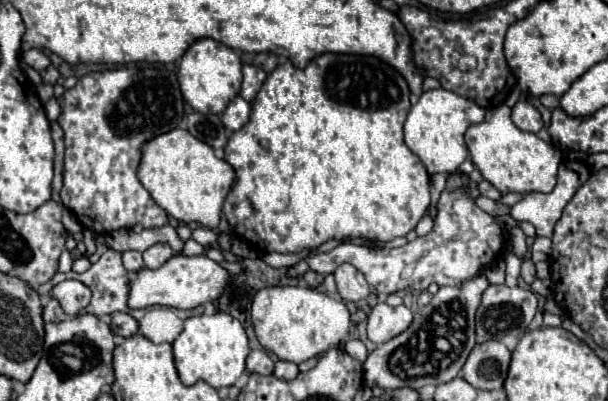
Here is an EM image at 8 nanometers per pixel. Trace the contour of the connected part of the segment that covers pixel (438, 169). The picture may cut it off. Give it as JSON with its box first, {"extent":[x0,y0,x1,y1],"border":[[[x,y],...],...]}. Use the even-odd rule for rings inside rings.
{"extent":[404,88,484,174],"border":[[[444,88],[428,90],[410,108],[410,114],[404,124],[404,142],[422,160],[428,174],[452,174],[468,156],[464,144],[466,128],[482,120],[484,108],[480,108],[476,102],[470,102],[468,98],[462,98]]]}

